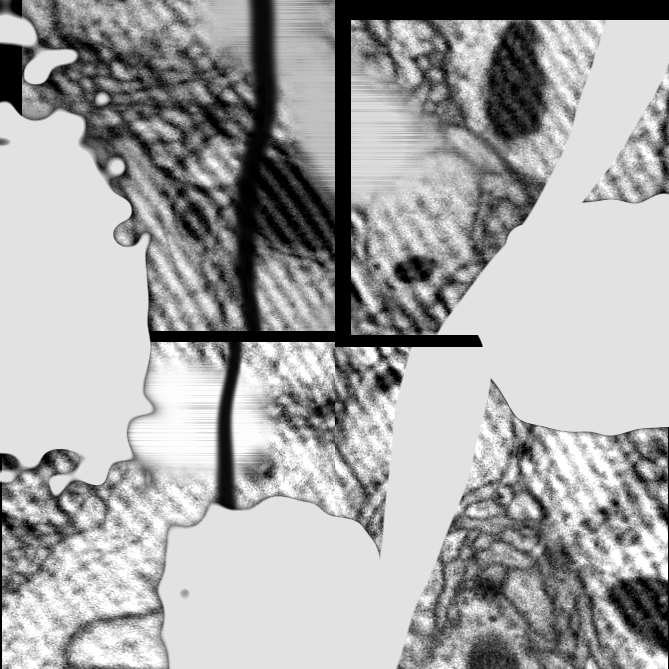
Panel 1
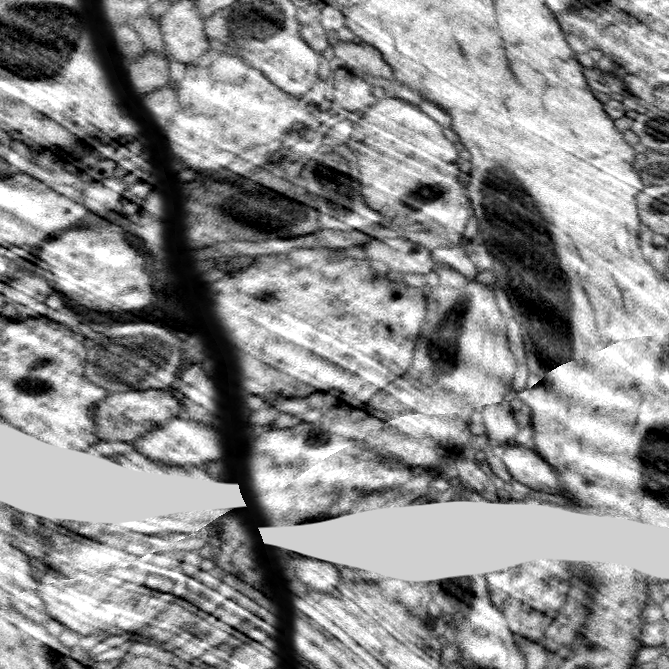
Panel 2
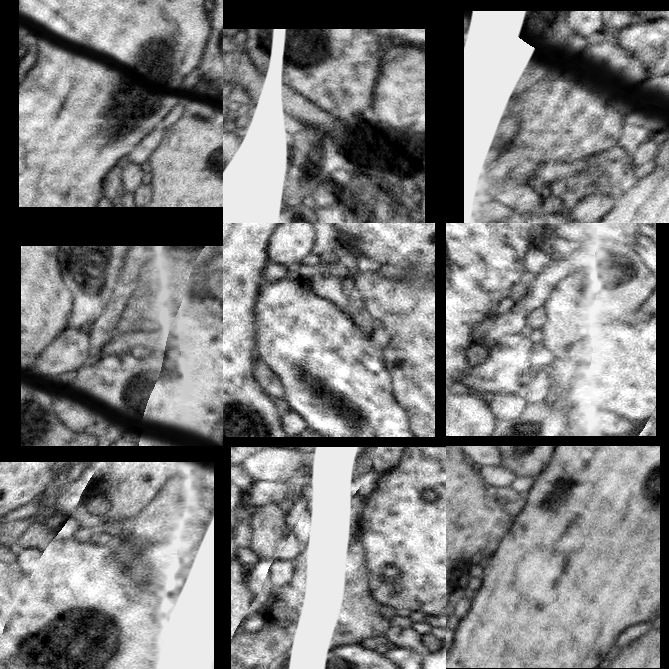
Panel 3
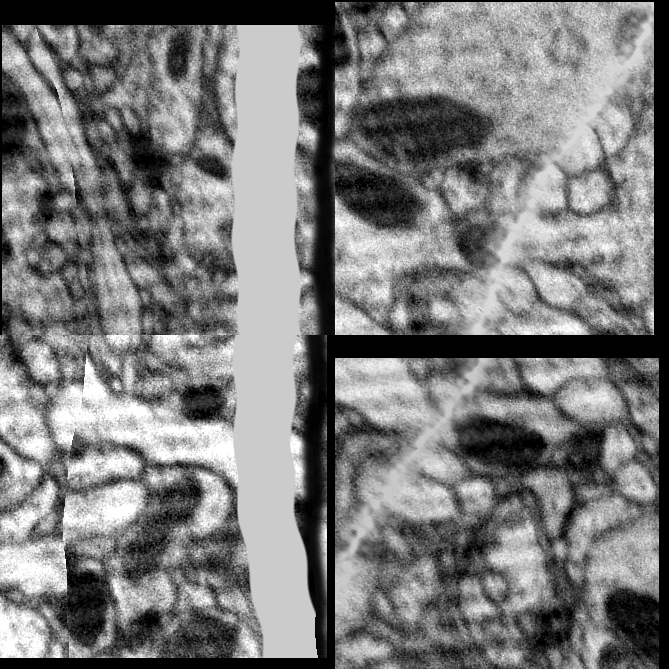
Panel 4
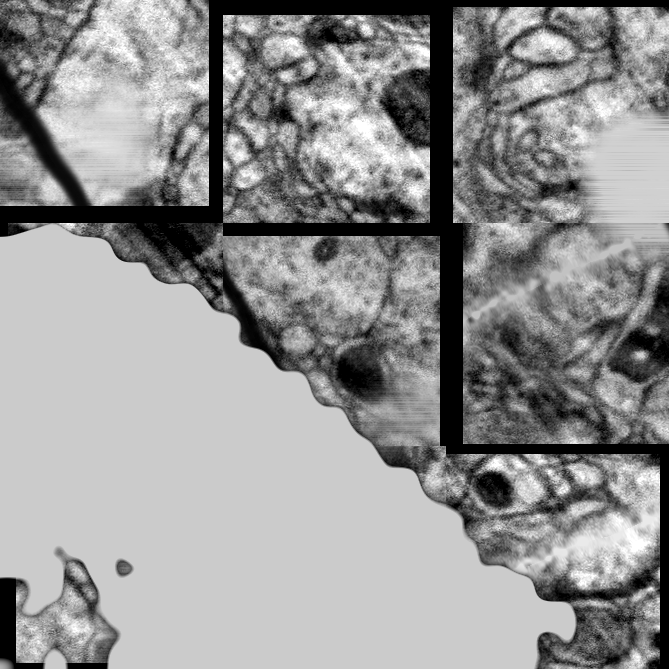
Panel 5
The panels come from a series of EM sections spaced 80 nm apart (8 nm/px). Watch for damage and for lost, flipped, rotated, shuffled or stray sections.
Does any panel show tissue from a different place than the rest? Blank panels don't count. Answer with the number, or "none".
4

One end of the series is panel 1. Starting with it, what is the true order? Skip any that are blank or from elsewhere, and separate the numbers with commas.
1, 5, 2, 3

